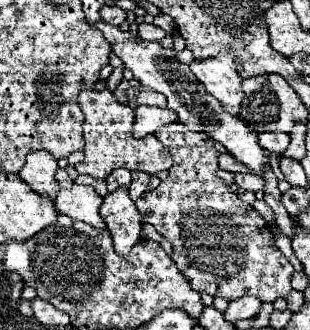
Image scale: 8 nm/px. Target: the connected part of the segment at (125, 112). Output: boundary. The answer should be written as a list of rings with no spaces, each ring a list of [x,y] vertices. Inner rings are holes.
[[[85,90],[79,94],[79,106],[85,114],[83,122],[83,136],[85,136],[85,160],[79,162],[75,168],[79,174],[89,174],[93,178],[105,180],[113,170],[127,168],[127,170],[141,170],[147,174],[157,174],[161,170],[169,170],[173,158],[169,148],[163,146],[155,136],[147,136],[137,140],[131,132],[133,128],[133,108],[123,106],[115,100],[113,92],[109,90]]]

